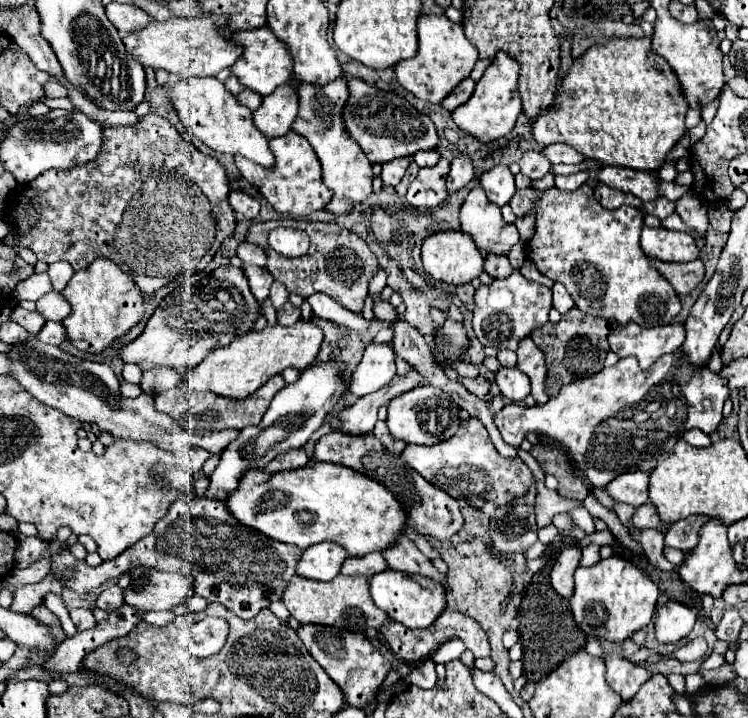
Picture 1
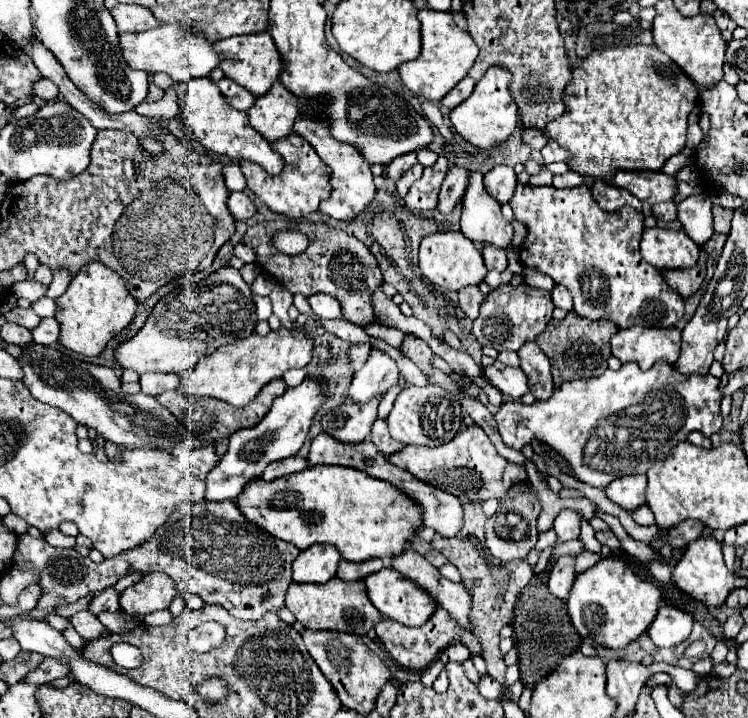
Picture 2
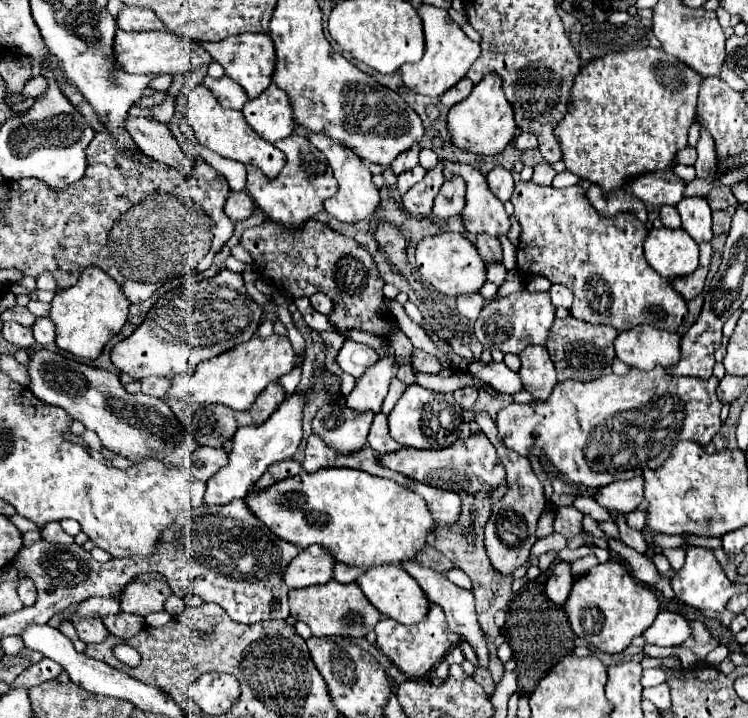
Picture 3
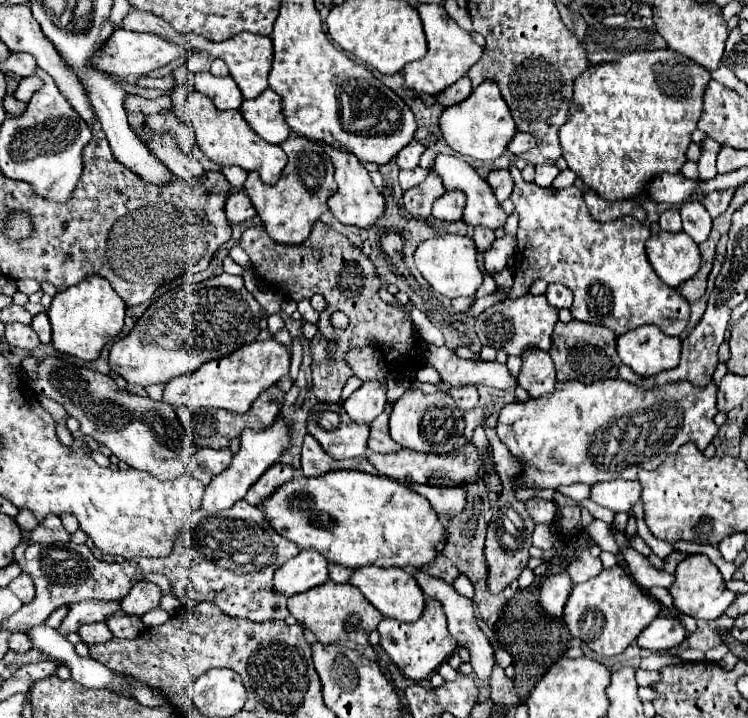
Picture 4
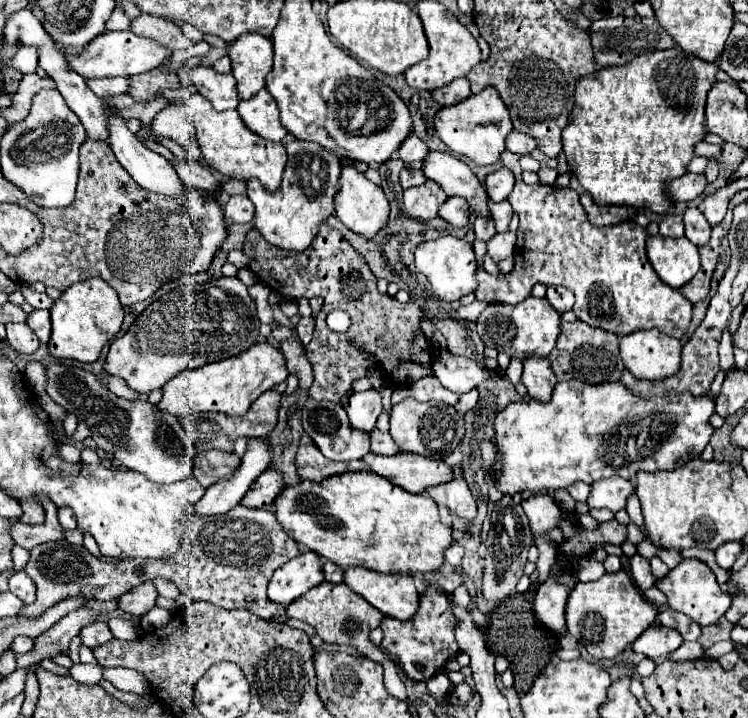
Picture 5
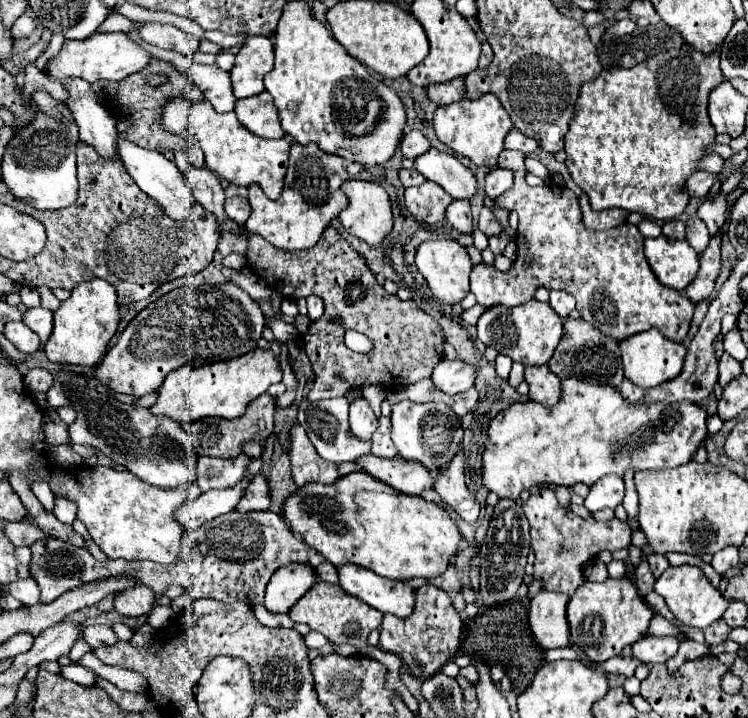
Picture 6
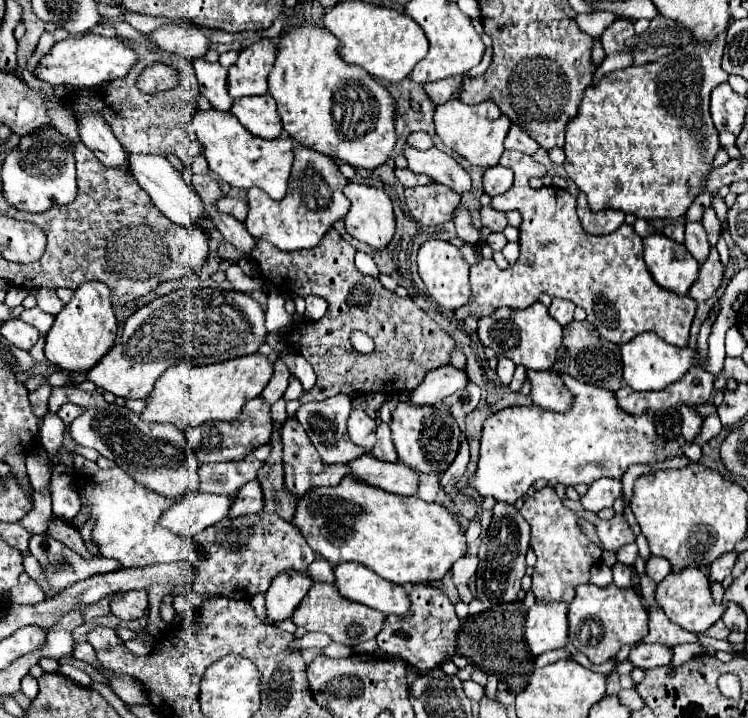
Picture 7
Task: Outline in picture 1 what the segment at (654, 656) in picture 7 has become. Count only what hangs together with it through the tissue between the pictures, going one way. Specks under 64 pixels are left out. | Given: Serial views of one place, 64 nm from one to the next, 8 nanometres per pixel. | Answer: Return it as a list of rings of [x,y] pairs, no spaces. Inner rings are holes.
[[[668,600],[664,606],[658,608],[658,616],[654,622],[656,638],[664,644],[674,644],[690,634],[694,622],[698,618],[696,604],[684,604],[678,600]]]

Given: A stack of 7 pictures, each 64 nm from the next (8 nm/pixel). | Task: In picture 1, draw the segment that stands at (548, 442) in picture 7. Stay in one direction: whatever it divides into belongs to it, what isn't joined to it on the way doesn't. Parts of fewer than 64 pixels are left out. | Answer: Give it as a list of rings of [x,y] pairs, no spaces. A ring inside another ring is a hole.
[[[678,350],[674,352],[674,356],[658,358],[658,362],[648,370],[642,370],[638,366],[638,360],[634,360],[632,356],[620,358],[618,364],[604,368],[590,378],[564,384],[558,396],[550,398],[546,404],[536,404],[534,408],[506,404],[504,410],[494,416],[494,422],[504,442],[516,448],[524,440],[526,432],[542,434],[558,442],[570,454],[572,462],[588,478],[588,482],[600,488],[612,482],[618,474],[630,470],[652,470],[658,456],[670,450],[676,440],[682,438],[682,434],[690,428],[700,428],[706,434],[714,432],[722,420],[722,406],[728,396],[730,390],[726,388],[726,378],[710,372],[708,368],[690,368],[690,364],[686,364],[686,358],[682,356],[682,350]]]

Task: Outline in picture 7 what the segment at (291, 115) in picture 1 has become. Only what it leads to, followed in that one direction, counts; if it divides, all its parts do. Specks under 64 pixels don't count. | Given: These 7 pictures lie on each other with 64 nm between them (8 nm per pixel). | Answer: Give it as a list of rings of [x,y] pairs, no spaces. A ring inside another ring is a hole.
[[[270,94],[238,98],[230,110],[240,124],[258,138],[274,140],[282,132],[282,122],[276,112],[276,102]]]

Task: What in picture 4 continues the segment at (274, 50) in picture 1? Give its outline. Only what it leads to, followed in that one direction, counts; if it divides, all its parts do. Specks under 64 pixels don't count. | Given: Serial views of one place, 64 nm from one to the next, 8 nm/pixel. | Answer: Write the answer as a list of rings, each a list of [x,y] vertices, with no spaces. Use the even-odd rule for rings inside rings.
[[[240,32],[238,36],[224,40],[224,42],[210,42],[198,34],[184,34],[184,38],[192,48],[204,50],[214,58],[224,60],[228,70],[230,70],[230,76],[236,80],[244,98],[256,98],[256,96],[260,96],[260,92],[264,92],[268,88],[268,74],[270,74],[272,58],[274,58],[272,40],[268,36],[258,36],[252,32]]]

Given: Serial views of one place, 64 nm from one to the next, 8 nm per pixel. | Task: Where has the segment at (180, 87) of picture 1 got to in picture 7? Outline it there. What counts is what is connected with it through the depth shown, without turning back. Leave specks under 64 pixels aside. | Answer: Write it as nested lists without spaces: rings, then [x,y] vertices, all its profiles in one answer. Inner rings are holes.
[[[214,108],[196,110],[192,118],[192,126],[202,144],[210,172],[214,172],[218,178],[222,178],[230,186],[246,188],[246,190],[252,186],[258,186],[272,200],[284,198],[286,188],[288,188],[290,168],[292,168],[292,140],[290,138],[262,140],[258,136],[250,136],[250,132],[246,132],[246,128],[238,124],[238,118],[232,112],[218,112]]]

